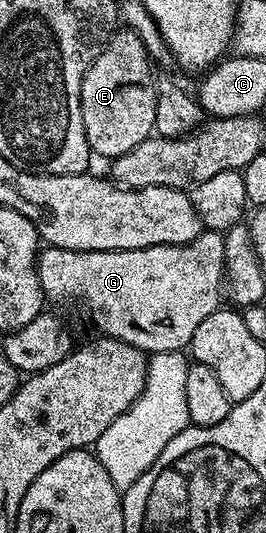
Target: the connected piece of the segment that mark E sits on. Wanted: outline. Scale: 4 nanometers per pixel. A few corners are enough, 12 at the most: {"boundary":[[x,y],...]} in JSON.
{"boundary":[[109,35],[80,89],[89,151],[122,156],[155,129],[148,50]]}

